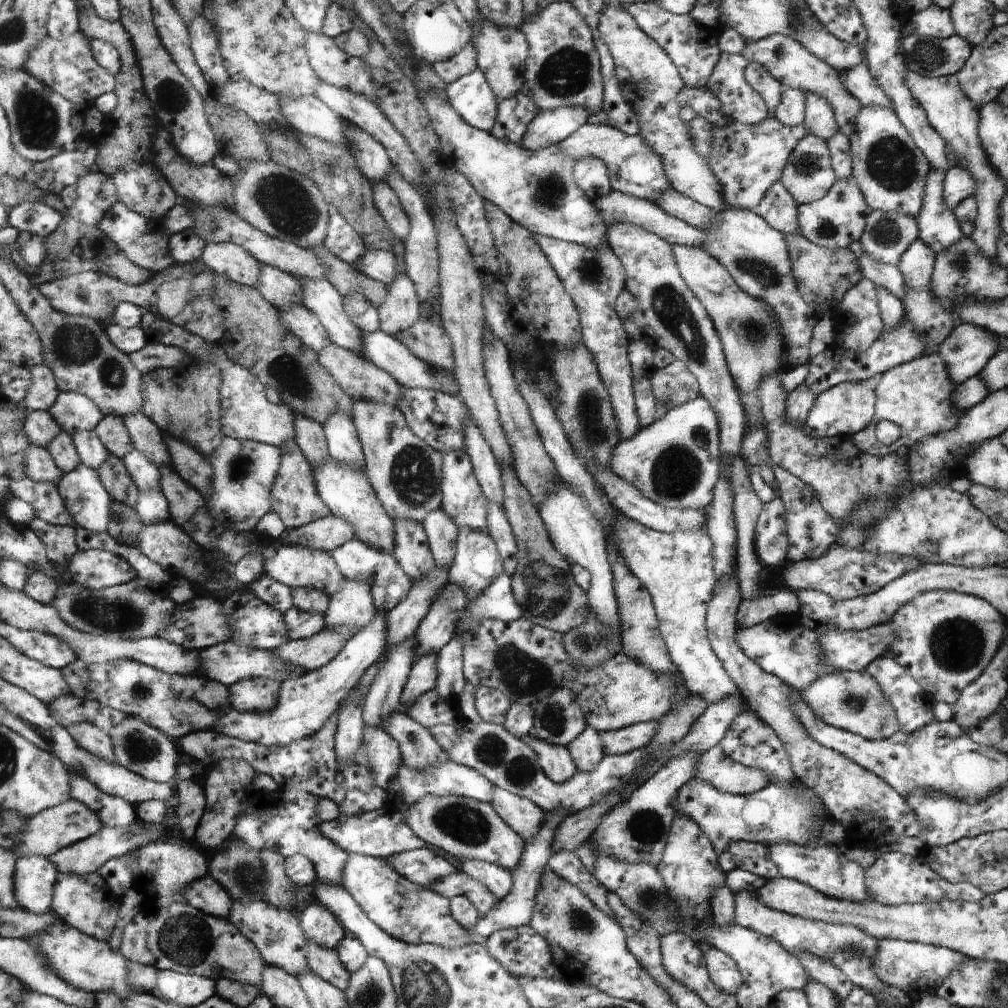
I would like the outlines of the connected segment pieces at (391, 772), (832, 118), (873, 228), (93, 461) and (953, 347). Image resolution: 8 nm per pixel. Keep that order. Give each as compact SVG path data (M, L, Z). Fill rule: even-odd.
M365 725L363 748L367 755L369 770L374 774L373 784L385 790L403 763L396 740L380 727Z
M805 92L805 120L803 124L814 136L825 140L830 140L839 132L836 115L833 113L830 102L814 92Z
M872 210L868 216L868 226L864 236L861 237L860 246L862 250L880 262L897 266L898 262L908 248L918 239L918 220L914 216L898 214L898 212L882 212L882 210Z
M77 429L71 433L82 461L91 468L100 470L112 456L112 452L96 431Z
M959 322L937 353L948 365L951 380L960 385L978 377L999 349L999 340L993 332Z

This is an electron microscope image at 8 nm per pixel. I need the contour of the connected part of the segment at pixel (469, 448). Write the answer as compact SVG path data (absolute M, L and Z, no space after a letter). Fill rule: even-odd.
M470 415L464 422L464 444L466 444L466 452L472 459L473 470L476 473L477 481L481 483L481 489L485 493L485 497L489 502L494 502L502 507L504 502L504 490L502 486L502 474L500 474L500 464L496 460L490 446L486 444L486 440L478 425L471 421Z

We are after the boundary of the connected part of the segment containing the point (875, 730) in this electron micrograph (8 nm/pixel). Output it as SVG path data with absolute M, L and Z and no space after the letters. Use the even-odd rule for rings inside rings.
M867 669L859 671L834 671L818 678L812 686L801 690L802 698L830 726L861 735L870 740L884 740L901 730L897 711L877 679Z

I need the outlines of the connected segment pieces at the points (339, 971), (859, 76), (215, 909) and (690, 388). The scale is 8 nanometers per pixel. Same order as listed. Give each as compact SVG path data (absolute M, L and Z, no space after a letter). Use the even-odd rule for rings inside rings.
M308 939L308 968L325 982L332 983L343 992L348 988L351 972L341 962L334 949L326 949Z
M865 62L854 66L852 70L842 70L840 79L844 83L846 90L859 99L864 106L888 106L892 107L889 95L882 90L877 79L873 77L872 72Z
M202 878L188 890L188 903L205 911L208 915L229 918L233 910L233 896L215 878Z
M674 359L668 366L657 369L651 376L654 396L659 403L658 418L669 410L701 396L700 383L686 364Z

